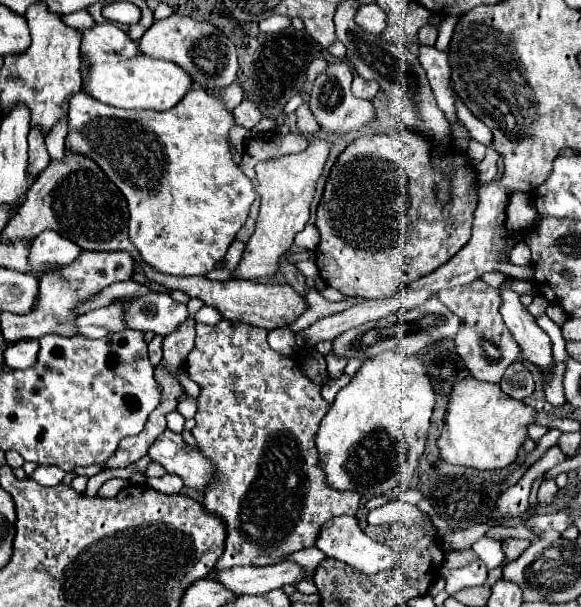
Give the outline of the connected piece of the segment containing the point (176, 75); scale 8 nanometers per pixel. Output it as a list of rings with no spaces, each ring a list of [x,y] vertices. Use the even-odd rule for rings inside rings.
[[[97,24],[91,30],[81,30],[83,34],[83,56],[87,56],[91,60],[91,68],[85,82],[85,90],[97,98],[103,104],[115,106],[115,108],[125,108],[125,110],[169,110],[175,104],[179,104],[183,100],[183,96],[195,88],[193,76],[187,74],[187,70],[183,70],[181,66],[169,62],[169,60],[157,60],[157,58],[149,58],[139,50],[139,44],[135,40],[131,40],[121,28],[117,28],[117,38],[113,38],[113,46],[117,46],[117,52],[113,52],[113,56],[107,56],[107,44],[105,44],[105,52],[103,52],[103,42],[97,46],[93,46],[91,42],[91,34],[107,34],[107,24]],[[137,54],[137,58],[119,58],[121,56],[133,56]]]

